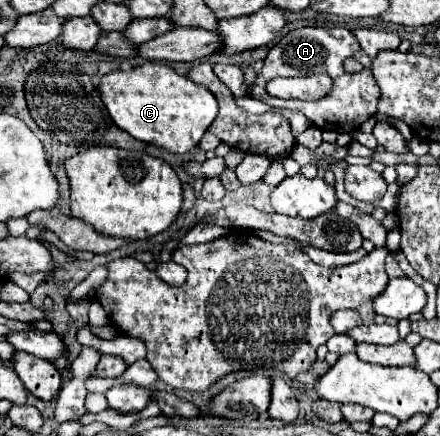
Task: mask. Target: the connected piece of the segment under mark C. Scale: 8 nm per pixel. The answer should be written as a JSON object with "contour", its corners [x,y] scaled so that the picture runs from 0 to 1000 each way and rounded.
{"contour":[[[332,142],[300,161],[259,161],[227,179],[223,206],[268,294],[309,321],[377,339],[395,353],[423,353],[450,335],[459,307],[495,261],[495,234],[473,202],[441,193],[368,142]]]}

